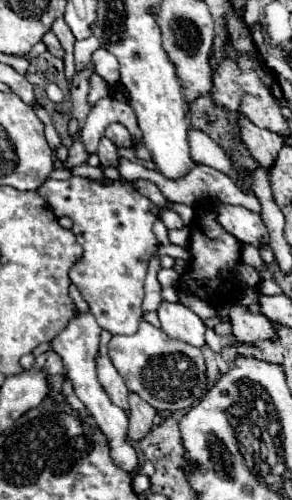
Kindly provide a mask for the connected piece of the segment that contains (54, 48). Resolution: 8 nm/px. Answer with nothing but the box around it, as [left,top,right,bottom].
[43,31,63,57]

